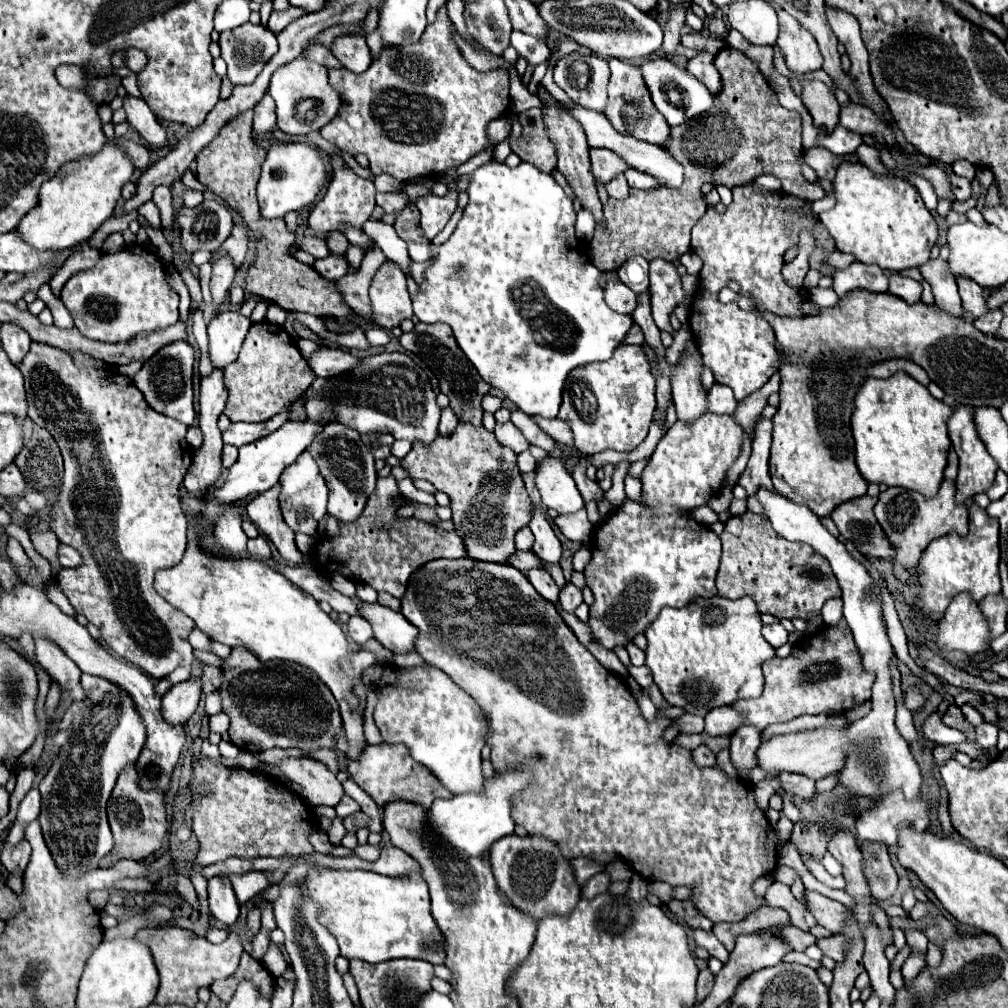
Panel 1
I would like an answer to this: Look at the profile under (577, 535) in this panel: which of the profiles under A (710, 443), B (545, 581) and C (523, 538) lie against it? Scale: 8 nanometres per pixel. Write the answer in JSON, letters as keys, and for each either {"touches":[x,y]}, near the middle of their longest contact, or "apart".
{"A":{"touches":[593,535]},"B":"apart","C":"apart"}

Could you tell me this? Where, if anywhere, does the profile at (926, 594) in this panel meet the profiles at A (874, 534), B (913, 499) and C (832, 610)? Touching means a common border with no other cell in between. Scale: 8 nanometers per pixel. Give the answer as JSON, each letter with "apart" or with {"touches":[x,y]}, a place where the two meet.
{"A":"apart","B":{"touches":[940,537]},"C":"apart"}

